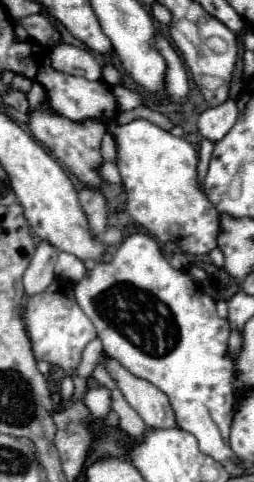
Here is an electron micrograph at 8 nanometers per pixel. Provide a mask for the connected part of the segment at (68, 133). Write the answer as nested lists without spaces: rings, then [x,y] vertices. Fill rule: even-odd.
[[[34,84],[32,90],[28,92],[28,102],[30,102],[30,132],[34,134],[34,138],[44,144],[54,158],[58,158],[60,162],[64,162],[82,182],[86,182],[88,186],[98,188],[102,178],[98,176],[96,168],[102,164],[102,156],[100,156],[100,140],[106,132],[106,126],[102,122],[94,122],[94,120],[86,120],[82,124],[78,122],[70,122],[68,118],[62,118],[58,114],[54,114],[48,104],[46,104],[46,96],[42,86]]]

